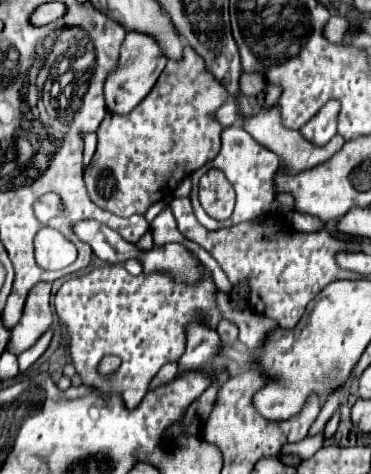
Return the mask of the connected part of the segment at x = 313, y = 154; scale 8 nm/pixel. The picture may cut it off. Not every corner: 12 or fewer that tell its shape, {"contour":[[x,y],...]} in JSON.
{"contour":[[264,107],[242,126],[280,155],[290,173],[330,159],[344,145],[336,135],[312,147],[282,127],[276,107]]}

